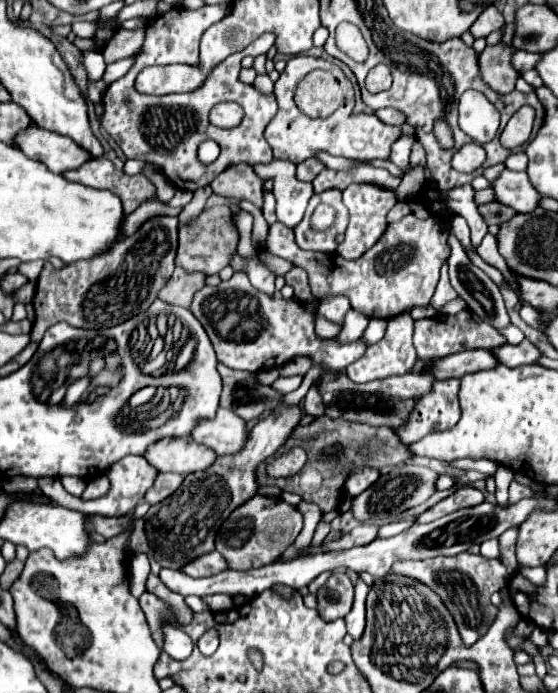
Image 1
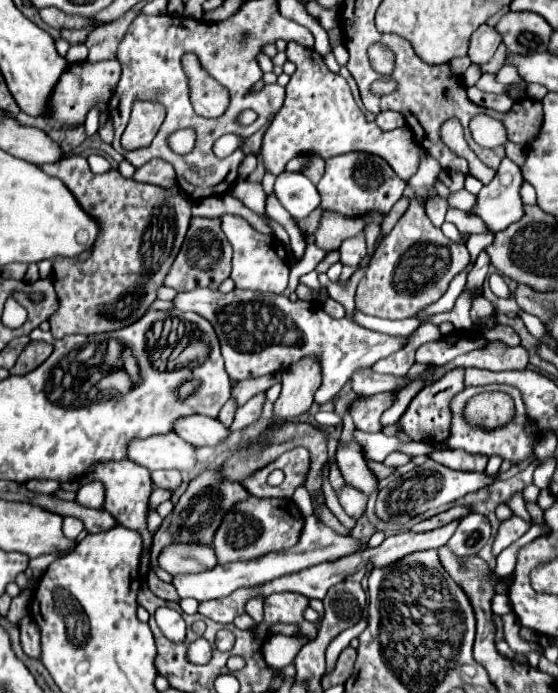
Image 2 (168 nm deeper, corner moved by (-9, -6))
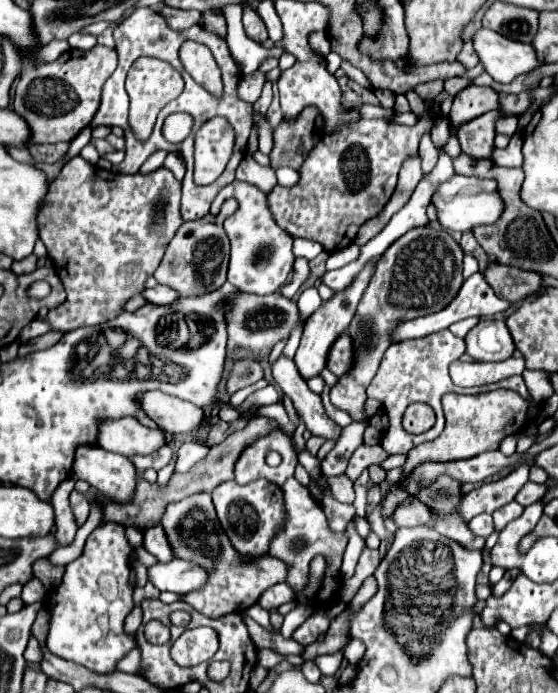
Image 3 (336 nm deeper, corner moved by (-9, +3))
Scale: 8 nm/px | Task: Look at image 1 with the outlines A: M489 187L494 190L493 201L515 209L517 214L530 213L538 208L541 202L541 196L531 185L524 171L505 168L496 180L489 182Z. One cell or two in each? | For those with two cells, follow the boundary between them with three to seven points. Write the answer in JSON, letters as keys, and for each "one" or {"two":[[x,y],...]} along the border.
{"A":"one"}

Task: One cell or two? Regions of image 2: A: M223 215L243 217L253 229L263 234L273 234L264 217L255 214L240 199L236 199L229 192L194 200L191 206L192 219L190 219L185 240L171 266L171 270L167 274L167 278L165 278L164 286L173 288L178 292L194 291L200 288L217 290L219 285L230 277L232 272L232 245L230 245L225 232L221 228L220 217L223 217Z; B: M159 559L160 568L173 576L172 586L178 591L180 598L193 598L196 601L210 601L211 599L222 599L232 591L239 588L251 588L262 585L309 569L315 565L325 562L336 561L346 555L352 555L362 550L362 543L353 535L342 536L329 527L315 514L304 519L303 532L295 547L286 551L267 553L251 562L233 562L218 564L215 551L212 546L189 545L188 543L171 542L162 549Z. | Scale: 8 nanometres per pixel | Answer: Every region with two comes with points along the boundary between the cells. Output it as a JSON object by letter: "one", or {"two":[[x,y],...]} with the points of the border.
{"A":{"two":[[192,218],[194,216],[219,218]]},"B":{"two":[[217,564],[198,573],[183,573],[174,576]]}}

